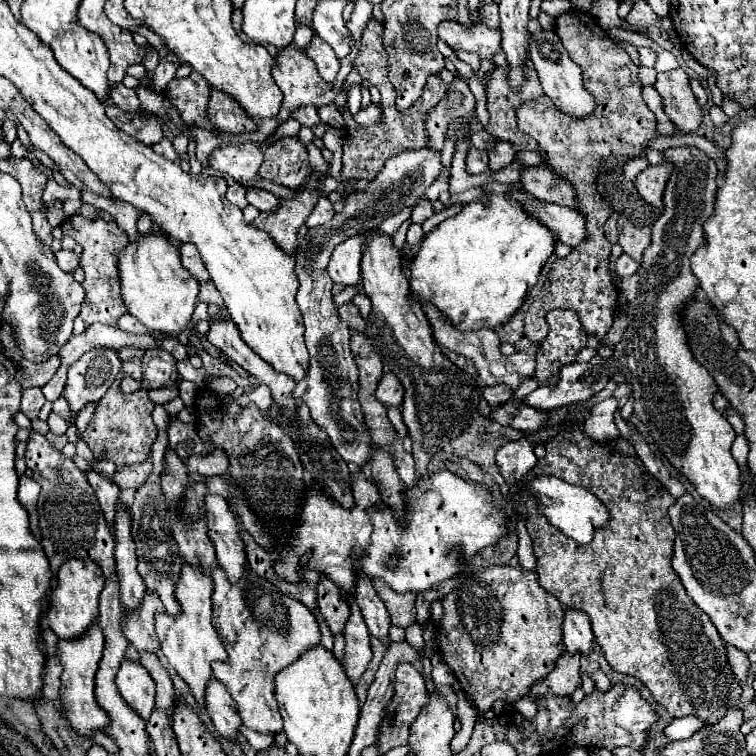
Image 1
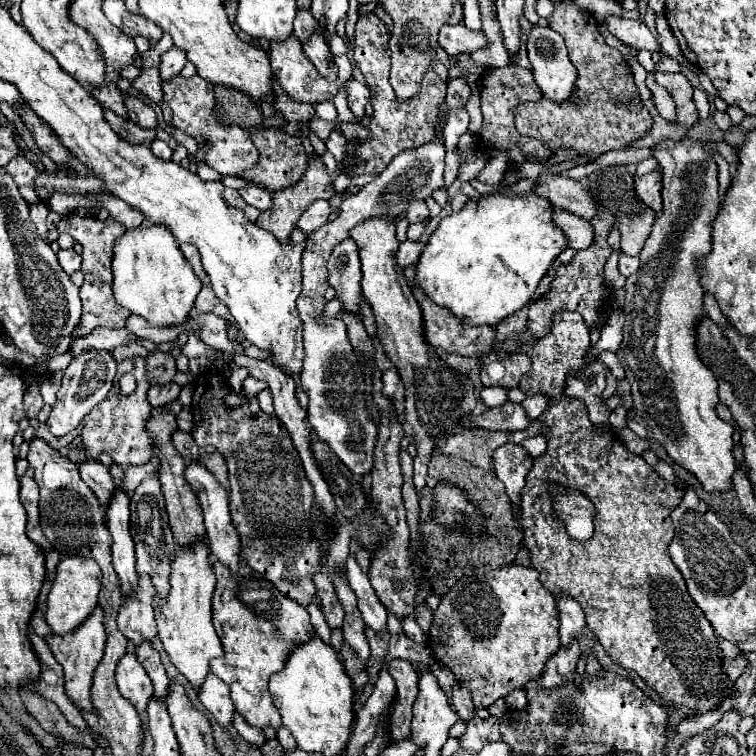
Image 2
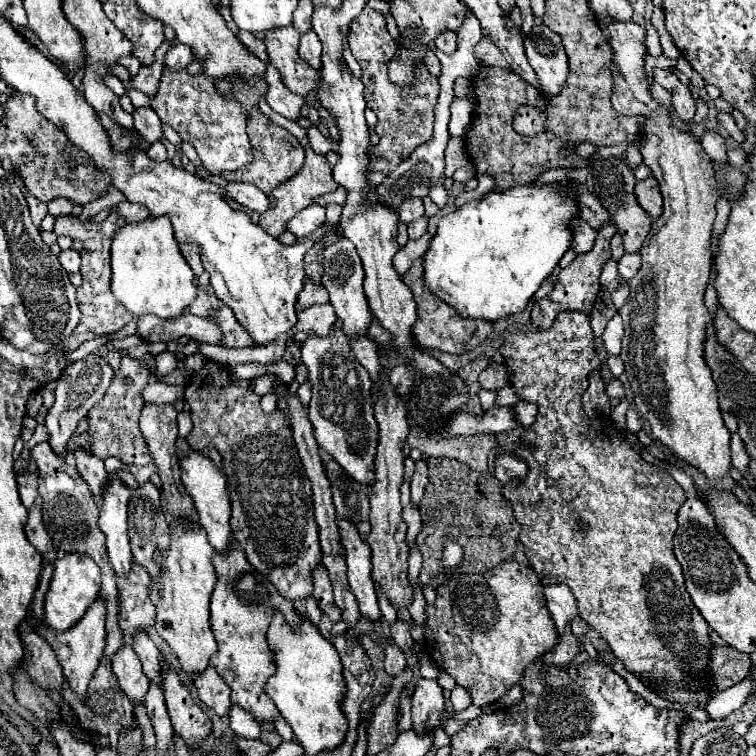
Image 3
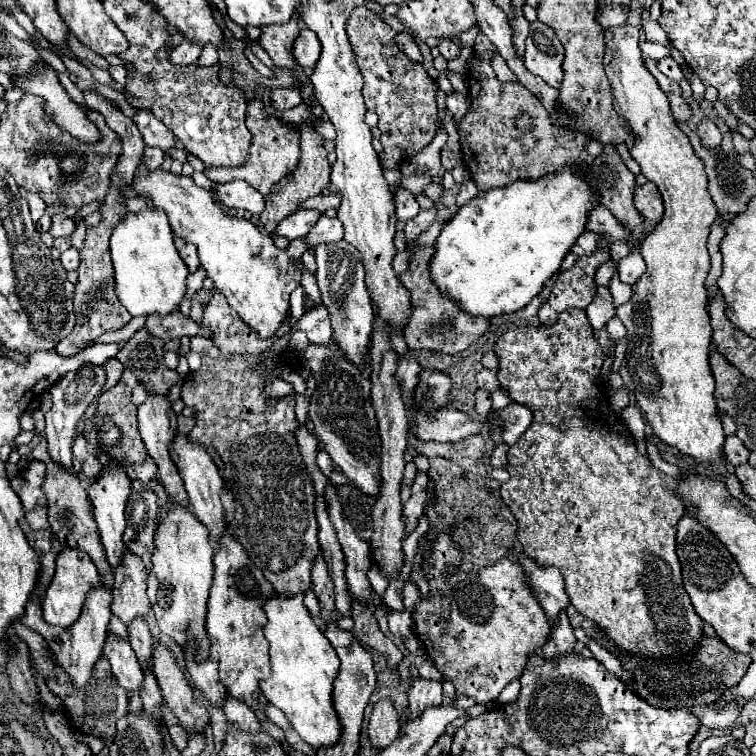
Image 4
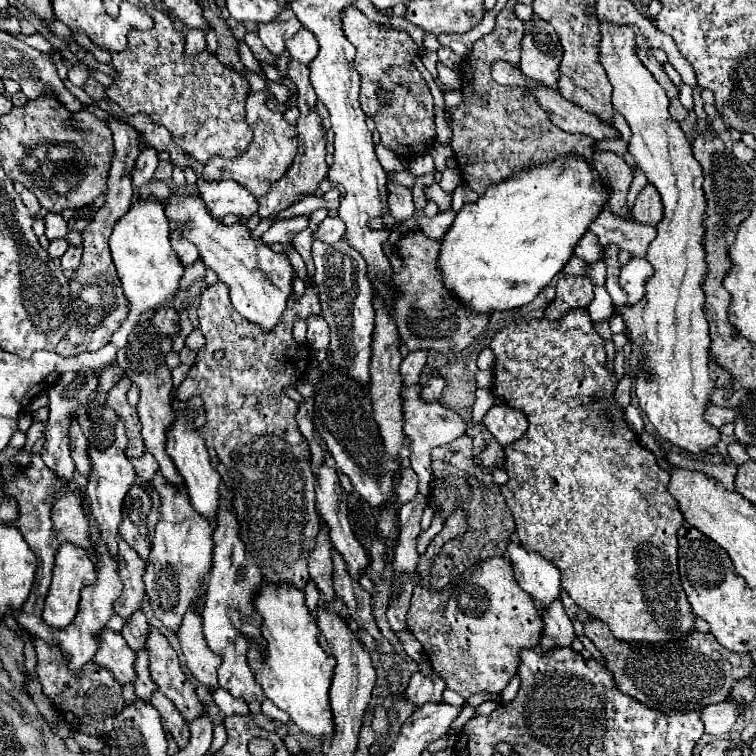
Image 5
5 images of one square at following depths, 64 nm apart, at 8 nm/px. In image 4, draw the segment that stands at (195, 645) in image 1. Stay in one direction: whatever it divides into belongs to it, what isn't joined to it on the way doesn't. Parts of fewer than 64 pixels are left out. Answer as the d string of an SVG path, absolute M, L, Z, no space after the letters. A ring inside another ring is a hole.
M170 504L164 514L160 514L158 530L154 534L154 554L152 568L148 570L148 598L156 614L162 634L172 636L178 646L188 640L186 630L198 642L198 660L208 658L210 642L206 640L206 600L208 588L214 574L214 546L210 542L210 532L202 522L182 504Z

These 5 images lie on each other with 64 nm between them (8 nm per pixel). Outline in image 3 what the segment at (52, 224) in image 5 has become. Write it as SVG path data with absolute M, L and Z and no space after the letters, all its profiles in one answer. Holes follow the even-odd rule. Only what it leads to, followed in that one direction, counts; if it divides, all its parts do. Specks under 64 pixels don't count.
M112 208L108 218L104 222L100 222L100 224L94 224L94 222L80 224L78 218L74 218L74 216L58 216L56 222L54 222L54 234L56 236L60 236L60 232L64 232L66 236L76 238L76 240L80 240L84 244L84 248L80 250L80 256L82 256L82 268L80 268L82 286L76 288L76 296L78 296L78 306L80 306L82 318L80 318L78 326L74 328L74 332L66 340L62 340L62 352L64 354L74 352L86 340L92 340L96 336L112 334L112 332L120 330L122 326L126 326L134 318L130 312L126 312L126 308L122 304L118 304L114 300L114 294L110 290L110 280L112 280L112 272L110 272L110 244L112 244L114 232L122 224L126 224L126 220L118 214L116 208Z

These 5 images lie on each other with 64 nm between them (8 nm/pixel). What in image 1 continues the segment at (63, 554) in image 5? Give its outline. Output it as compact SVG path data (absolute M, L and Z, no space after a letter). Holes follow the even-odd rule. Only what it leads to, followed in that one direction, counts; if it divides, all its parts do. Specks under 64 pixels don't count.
M72 558L66 560L58 574L56 574L56 586L50 592L50 608L46 614L48 626L58 634L58 638L70 640L88 630L88 626L98 618L98 596L104 588L104 576L98 564L92 560L82 560L82 558Z

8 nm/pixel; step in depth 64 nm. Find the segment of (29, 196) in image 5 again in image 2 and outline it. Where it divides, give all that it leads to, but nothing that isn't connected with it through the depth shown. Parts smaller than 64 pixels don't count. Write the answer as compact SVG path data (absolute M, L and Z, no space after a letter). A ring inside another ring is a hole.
M42 200L34 202L34 204L30 206L30 216L32 216L32 222L34 222L34 224L36 224L36 228L38 228L38 234L46 238L46 234L48 234L48 228L46 228L48 206L46 206Z

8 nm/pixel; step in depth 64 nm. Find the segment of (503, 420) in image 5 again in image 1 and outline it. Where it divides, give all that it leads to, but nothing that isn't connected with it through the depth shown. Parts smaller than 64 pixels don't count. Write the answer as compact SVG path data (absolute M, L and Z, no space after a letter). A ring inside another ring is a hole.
M692 146L668 148L664 150L664 160L672 164L672 174L664 190L664 212L652 226L652 244L644 250L638 272L624 278L620 284L620 292L624 292L624 298L628 300L628 328L622 336L622 342L614 348L610 360L594 356L587 363L568 364L566 368L562 368L558 386L538 386L532 394L524 398L524 402L540 412L550 412L572 402L584 402L604 389L616 368L622 370L634 390L634 414L648 426L648 432L656 446L660 446L670 464L696 486L698 494L704 500L722 508L740 500L740 468L730 454L730 446L736 434L730 422L712 406L712 398L718 392L718 386L710 372L694 360L686 340L686 330L682 326L682 310L688 306L686 302L690 302L698 290L698 278L690 270L690 256L706 244L702 224L714 214L718 166L702 150Z

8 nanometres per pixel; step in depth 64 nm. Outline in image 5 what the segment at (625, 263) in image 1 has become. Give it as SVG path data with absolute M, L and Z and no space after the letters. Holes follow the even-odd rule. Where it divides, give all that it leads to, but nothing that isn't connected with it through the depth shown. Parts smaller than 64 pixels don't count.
M632 258L626 266L622 266L620 288L628 294L626 306L636 306L644 298L646 294L644 284L652 276L654 276L654 268L646 258Z

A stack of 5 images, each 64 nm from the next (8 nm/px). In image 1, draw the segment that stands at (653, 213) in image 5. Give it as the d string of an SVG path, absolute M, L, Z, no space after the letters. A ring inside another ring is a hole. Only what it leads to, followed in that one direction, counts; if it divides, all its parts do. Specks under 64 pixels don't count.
M666 162L642 170L642 172L636 176L636 180L634 180L638 194L640 194L648 204L652 204L652 206L656 206L656 208L662 208L662 206L664 206L662 194L664 194L664 186L666 186L668 176L670 176L670 164L666 164Z

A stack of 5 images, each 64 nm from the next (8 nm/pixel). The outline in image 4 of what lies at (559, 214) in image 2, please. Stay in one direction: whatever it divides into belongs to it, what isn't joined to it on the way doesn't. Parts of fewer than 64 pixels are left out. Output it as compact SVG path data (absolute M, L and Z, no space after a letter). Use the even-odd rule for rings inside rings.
M586 230L586 232L582 232L582 236L576 240L572 252L574 252L576 256L590 256L590 254L596 252L596 248L598 248L598 240L600 240L598 234Z

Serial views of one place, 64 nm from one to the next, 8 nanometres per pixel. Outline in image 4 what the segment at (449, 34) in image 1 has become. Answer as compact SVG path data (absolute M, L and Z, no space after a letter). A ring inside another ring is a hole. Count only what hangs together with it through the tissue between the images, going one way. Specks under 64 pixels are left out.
M448 38L440 40L438 50L440 50L440 54L442 54L446 60L454 60L454 58L458 58L459 48L456 48L456 44L454 44L452 40L448 40Z

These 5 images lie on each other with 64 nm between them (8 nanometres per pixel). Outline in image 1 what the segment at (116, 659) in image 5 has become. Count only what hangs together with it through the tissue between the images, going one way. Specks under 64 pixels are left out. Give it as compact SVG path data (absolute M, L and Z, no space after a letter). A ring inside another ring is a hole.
M122 660L116 674L116 686L130 708L134 708L144 720L148 720L154 708L154 680L142 668L140 662Z

